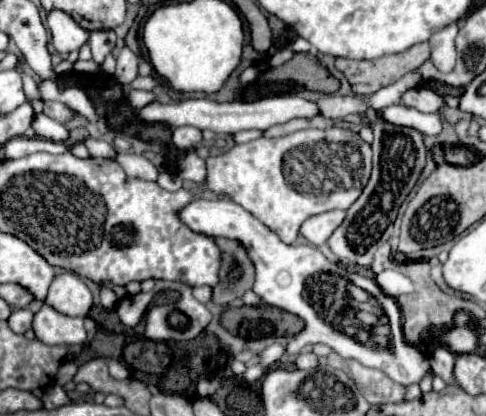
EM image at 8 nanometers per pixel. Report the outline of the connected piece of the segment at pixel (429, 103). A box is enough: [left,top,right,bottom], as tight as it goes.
[401,88,443,112]

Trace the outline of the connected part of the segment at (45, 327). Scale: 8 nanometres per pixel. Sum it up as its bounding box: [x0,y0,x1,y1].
[33,304,87,344]

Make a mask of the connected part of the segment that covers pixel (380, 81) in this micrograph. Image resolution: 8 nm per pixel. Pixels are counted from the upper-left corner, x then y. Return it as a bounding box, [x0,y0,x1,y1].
[335,42,431,96]

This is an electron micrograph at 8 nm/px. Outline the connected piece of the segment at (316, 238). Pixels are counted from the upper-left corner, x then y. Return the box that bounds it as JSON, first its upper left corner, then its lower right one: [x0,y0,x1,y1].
[301,210,345,246]

